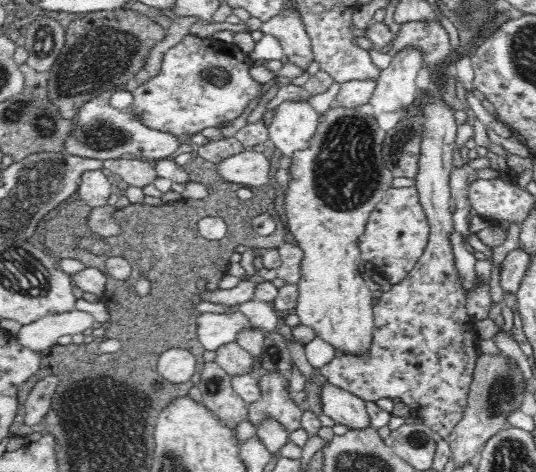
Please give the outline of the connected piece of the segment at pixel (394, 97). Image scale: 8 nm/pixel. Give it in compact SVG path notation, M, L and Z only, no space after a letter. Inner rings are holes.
M406 47L402 51L398 51L392 57L390 66L381 71L375 91L370 98L370 105L372 105L374 119L378 114L390 113L390 111L403 112L404 108L413 103L421 93L416 87L416 77L418 72L424 67L422 63L422 53L419 49L413 47Z

